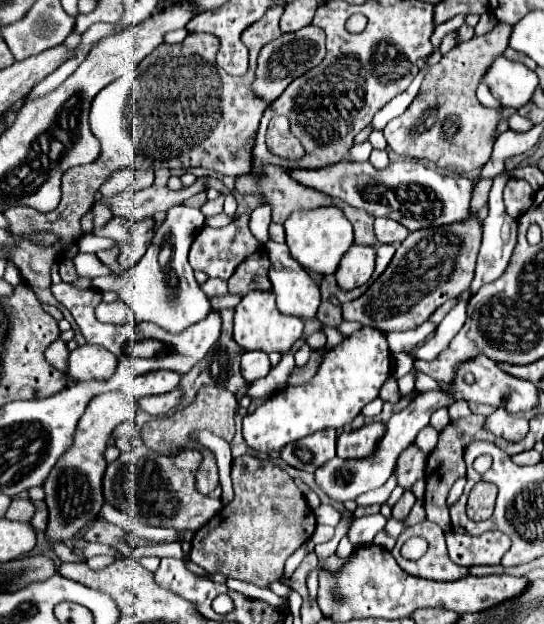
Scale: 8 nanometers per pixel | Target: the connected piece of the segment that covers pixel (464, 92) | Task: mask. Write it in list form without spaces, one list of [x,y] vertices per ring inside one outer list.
[[[497,23],[493,31],[459,43],[443,55],[443,59],[429,69],[419,95],[407,111],[389,121],[383,129],[389,147],[401,157],[431,161],[443,169],[459,169],[461,173],[481,169],[491,159],[499,119],[517,113],[513,107],[483,107],[475,97],[477,83],[489,71],[489,65],[503,55],[509,45],[509,37],[511,27]]]

